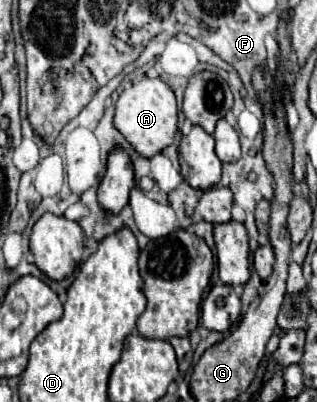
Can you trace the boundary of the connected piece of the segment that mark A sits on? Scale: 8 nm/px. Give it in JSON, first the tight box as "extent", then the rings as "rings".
{"extent":[113,76,177,158],"rings":[[[145,76],[119,94],[113,124],[141,156],[151,158],[173,142],[173,136],[177,132],[177,98],[169,84],[165,84],[161,78]]]}

